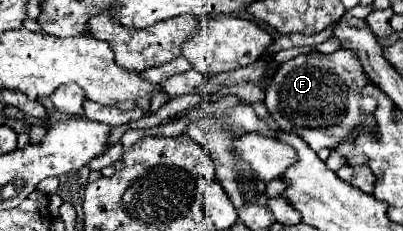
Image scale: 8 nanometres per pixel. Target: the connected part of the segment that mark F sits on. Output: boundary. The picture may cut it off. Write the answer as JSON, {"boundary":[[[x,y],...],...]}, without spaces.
{"boundary":[[[338,49],[330,55],[308,53],[280,65],[266,89],[264,103],[282,131],[296,133],[318,153],[320,149],[336,149],[344,137],[352,137],[352,129],[368,125],[368,113],[376,109],[376,101],[360,93],[368,83],[370,79],[352,51]]]}

